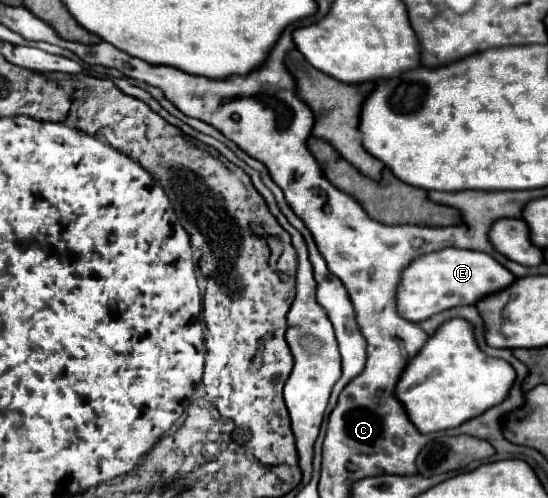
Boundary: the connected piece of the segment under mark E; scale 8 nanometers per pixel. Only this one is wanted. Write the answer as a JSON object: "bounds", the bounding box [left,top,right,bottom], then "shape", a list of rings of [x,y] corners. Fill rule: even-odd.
{"bounds":[397,249,515,321],"shape":[[[441,249],[415,257],[403,271],[397,287],[397,313],[407,321],[423,321],[431,315],[459,305],[475,305],[481,297],[505,289],[515,277],[491,255],[467,249]]]}

